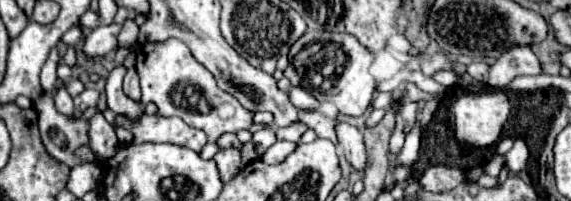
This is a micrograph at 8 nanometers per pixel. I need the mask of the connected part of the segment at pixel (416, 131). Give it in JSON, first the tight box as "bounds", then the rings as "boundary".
{"bounds":[390,124,423,174],"boundary":[[[415,124],[413,130],[406,135],[401,154],[395,159],[390,159],[390,171],[393,174],[393,170],[398,165],[405,165],[412,167],[413,164],[419,158],[420,141],[423,133],[423,127]]]}

